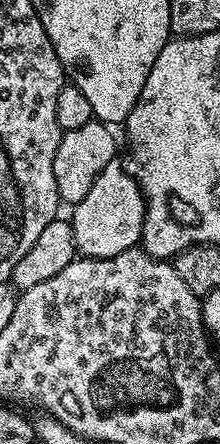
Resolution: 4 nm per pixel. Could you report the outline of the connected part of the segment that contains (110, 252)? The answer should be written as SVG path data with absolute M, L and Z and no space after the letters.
M113 161L94 177L90 193L71 208L70 222L76 250L86 259L118 257L118 253L133 250L144 233L144 195L136 183L135 174L120 161Z

